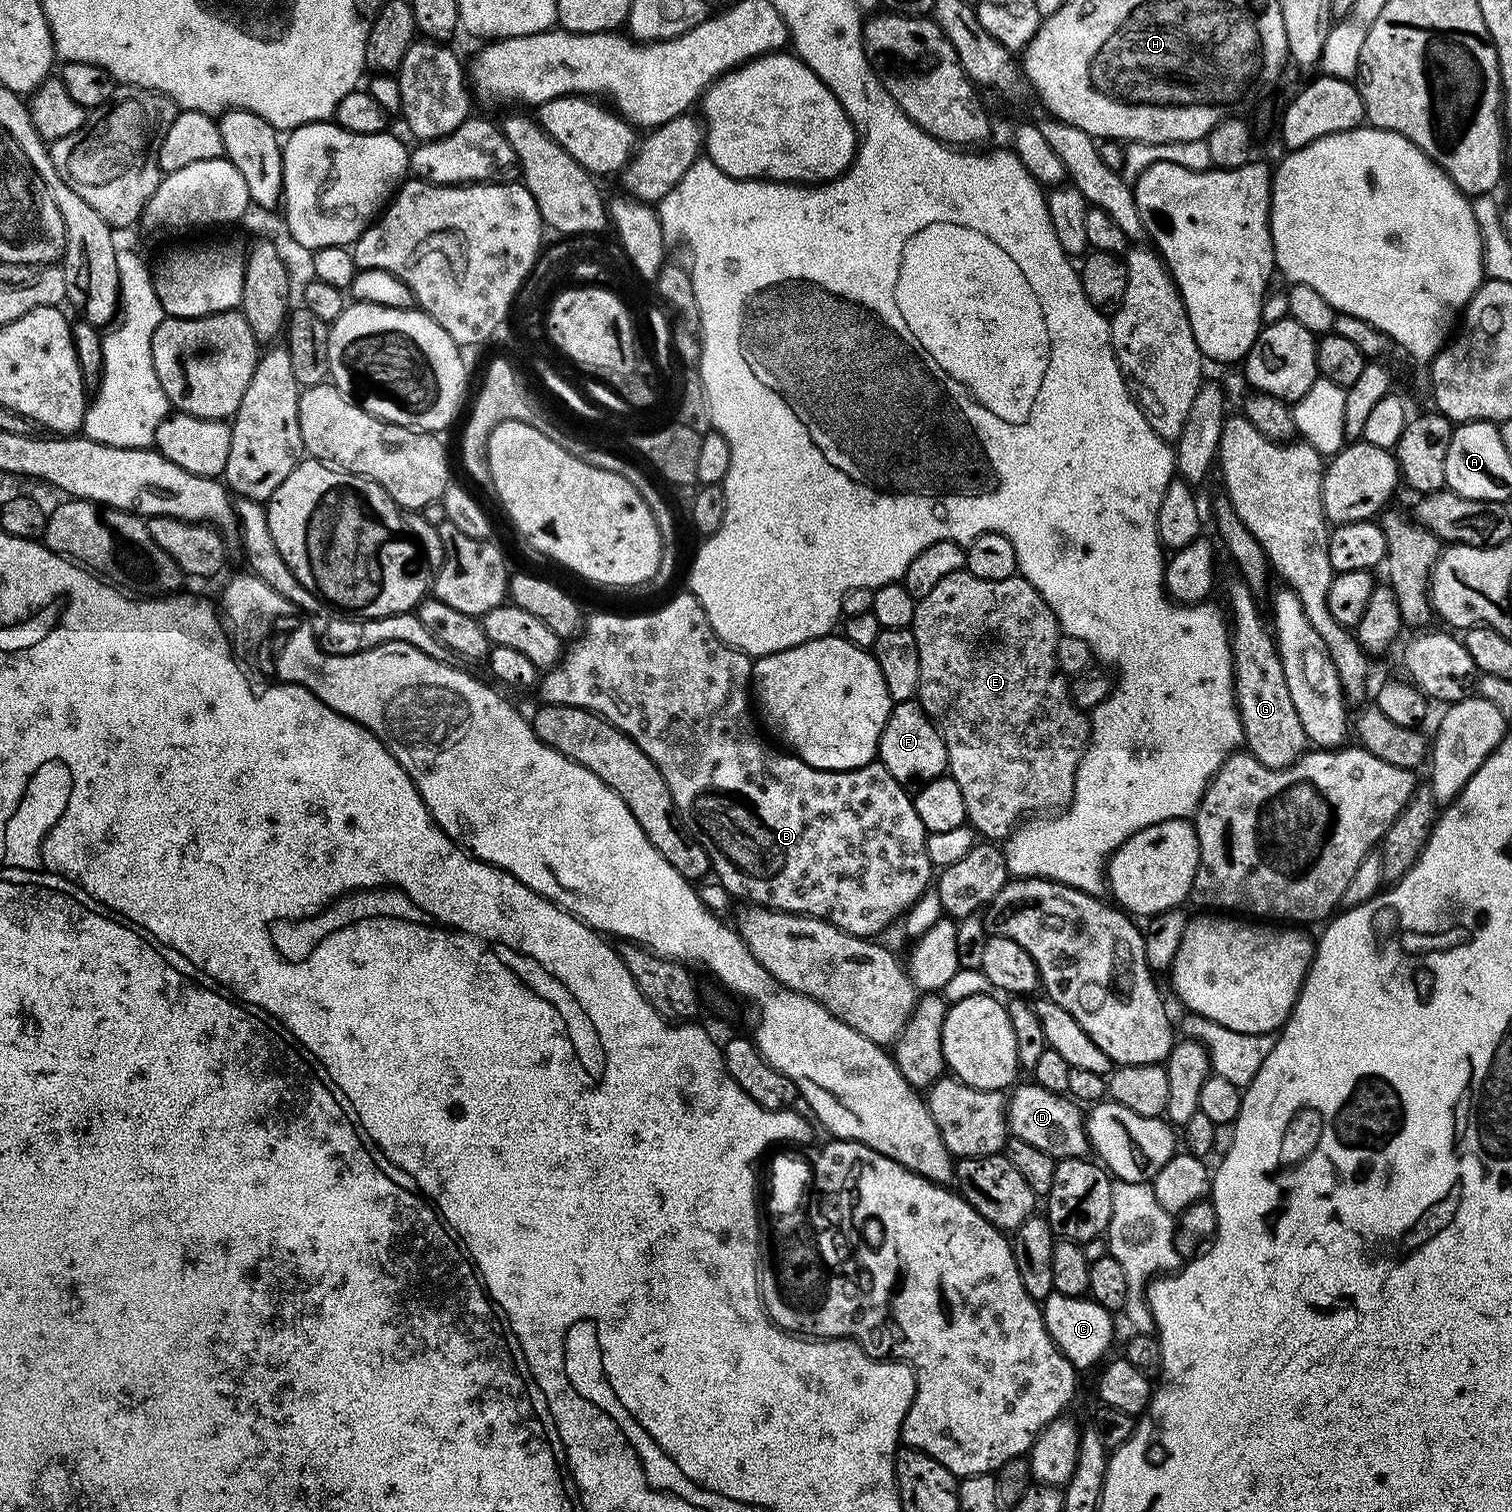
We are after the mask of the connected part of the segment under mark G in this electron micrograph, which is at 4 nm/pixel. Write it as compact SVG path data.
M1233 580L1228 588L1226 612L1230 617L1232 673L1236 679L1236 708L1240 712L1244 744L1247 751L1264 766L1288 768L1304 755L1310 743L1294 708L1293 699L1290 698L1273 633L1266 620L1264 625L1260 617L1257 597L1243 580Z

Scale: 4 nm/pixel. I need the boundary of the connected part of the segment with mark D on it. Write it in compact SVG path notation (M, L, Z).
M1034 1082L1017 1083L1011 1089L1008 1101L1008 1130L1015 1139L1030 1142L1057 1160L1069 1160L1075 1156L1084 1158L1089 1155L1088 1129L1086 1116L1081 1105L1067 1095L1050 1090L1042 1090Z

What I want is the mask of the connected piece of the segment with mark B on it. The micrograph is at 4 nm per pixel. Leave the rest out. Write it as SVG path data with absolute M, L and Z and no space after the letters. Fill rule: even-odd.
M684 590L681 596L676 596L669 604L662 605L657 612L644 612L641 616L619 616L616 612L600 612L589 620L587 617L583 621L582 631L569 644L572 645L563 649L556 667L547 669L539 677L539 699L545 704L565 704L597 712L615 728L625 732L648 755L650 762L658 766L662 778L666 778L666 786L670 786L670 794L674 798L680 823L706 850L712 863L711 871L714 876L716 872L721 886L730 895L741 896L744 902L777 908L779 912L816 916L852 936L876 938L883 928L890 927L895 920L897 923L908 911L908 907L933 883L934 865L930 862L930 854L926 854L929 833L925 832L922 826L922 818L918 818L918 810L909 789L903 788L892 777L890 770L886 770L886 766L879 762L861 768L850 768L846 772L828 772L824 768L810 766L795 754L779 752L778 749L764 744L763 738L756 733L756 728L752 725L752 712L748 709L753 657L746 652L739 652L720 639L720 635L710 626L704 607L691 591Z

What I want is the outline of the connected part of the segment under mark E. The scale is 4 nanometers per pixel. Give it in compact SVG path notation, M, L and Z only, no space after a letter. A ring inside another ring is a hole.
M967 570L950 574L950 578L942 578L926 598L916 601L916 613L912 619L914 642L918 642L918 666L920 667L920 691L918 703L924 708L929 720L940 730L940 736L948 751L948 772L954 782L958 782L958 790L962 790L962 802L966 802L967 823L981 837L992 842L1003 841L1017 824L1029 814L1036 814L1039 808L1063 810L1068 807L1074 794L1076 768L1088 748L1090 720L1082 709L1072 700L1070 684L1058 671L1056 663L1056 647L1061 638L1060 623L1050 610L1048 603L1038 594L1036 587L1029 580L1017 574L1001 580L974 578Z

